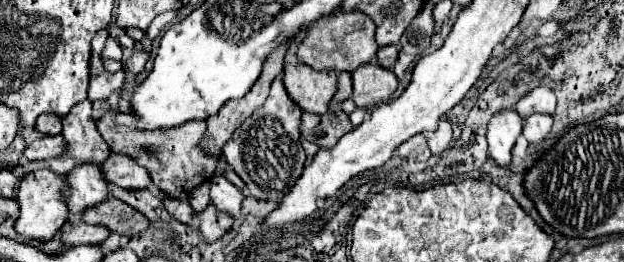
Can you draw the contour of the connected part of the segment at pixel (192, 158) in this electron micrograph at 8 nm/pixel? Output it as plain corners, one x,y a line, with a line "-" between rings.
107,111
95,123
97,123
97,131
115,153
131,155
133,159
137,159
137,163
151,173
153,183
175,199
185,201
189,191
195,189
193,185
199,185
201,181
209,179
215,171
217,159
207,157
199,151
199,139
203,137
205,121
187,121
187,123
181,123
179,127
167,127
163,131
139,131
135,127
135,123
139,123
135,115

